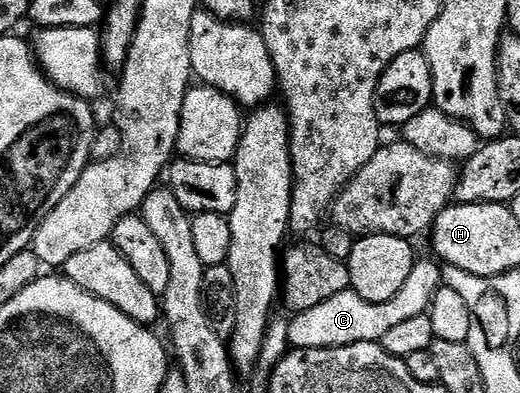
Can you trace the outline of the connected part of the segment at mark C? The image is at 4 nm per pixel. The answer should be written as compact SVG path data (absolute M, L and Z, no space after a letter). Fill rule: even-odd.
M417 261L410 272L410 280L406 280L402 289L382 304L362 300L362 296L349 288L338 292L338 296L330 296L330 300L322 300L322 304L314 304L314 308L293 313L288 322L289 347L294 350L325 350L359 342L379 342L386 332L390 332L390 328L403 324L413 316L427 314L428 305L442 285L441 267L432 262Z

